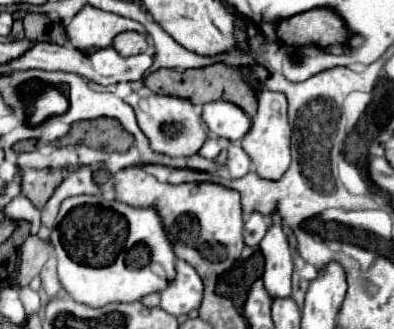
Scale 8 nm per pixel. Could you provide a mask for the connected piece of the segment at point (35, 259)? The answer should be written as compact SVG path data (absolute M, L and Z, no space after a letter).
M28 237L22 245L22 271L18 271L18 283L26 285L36 275L40 275L40 269L44 267L46 259L50 257L52 247L38 237Z

